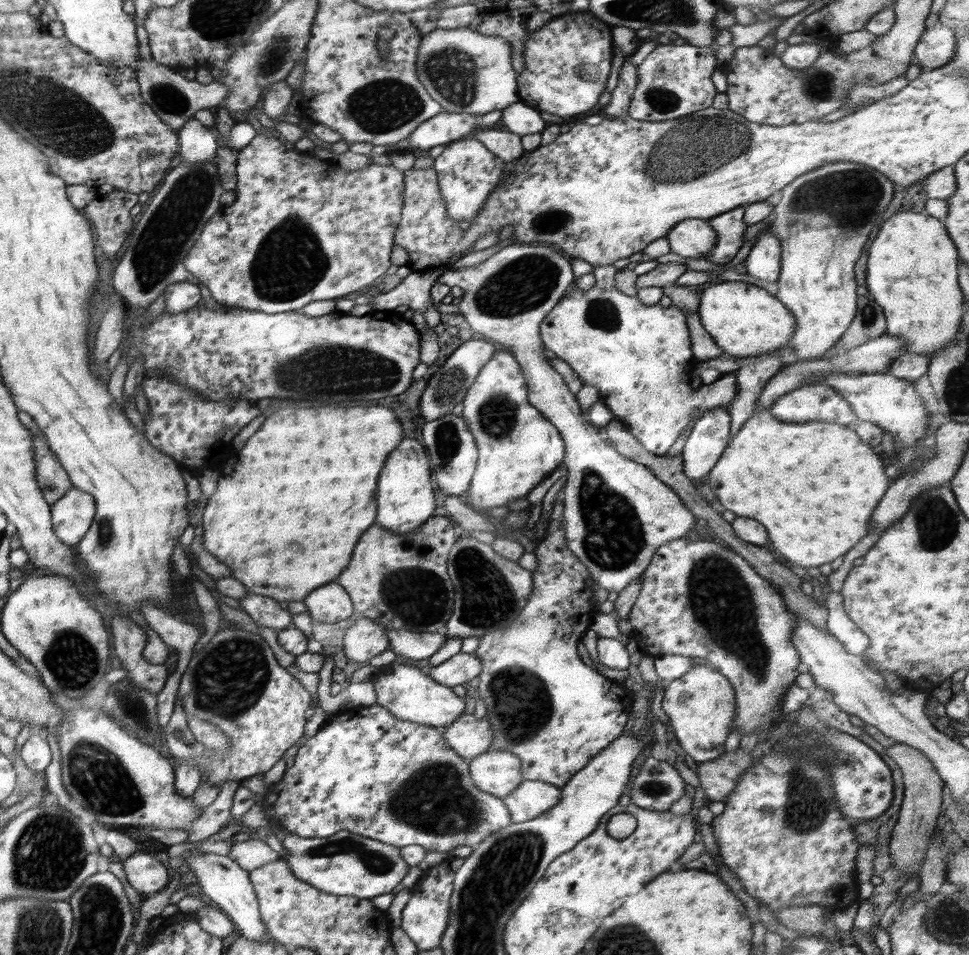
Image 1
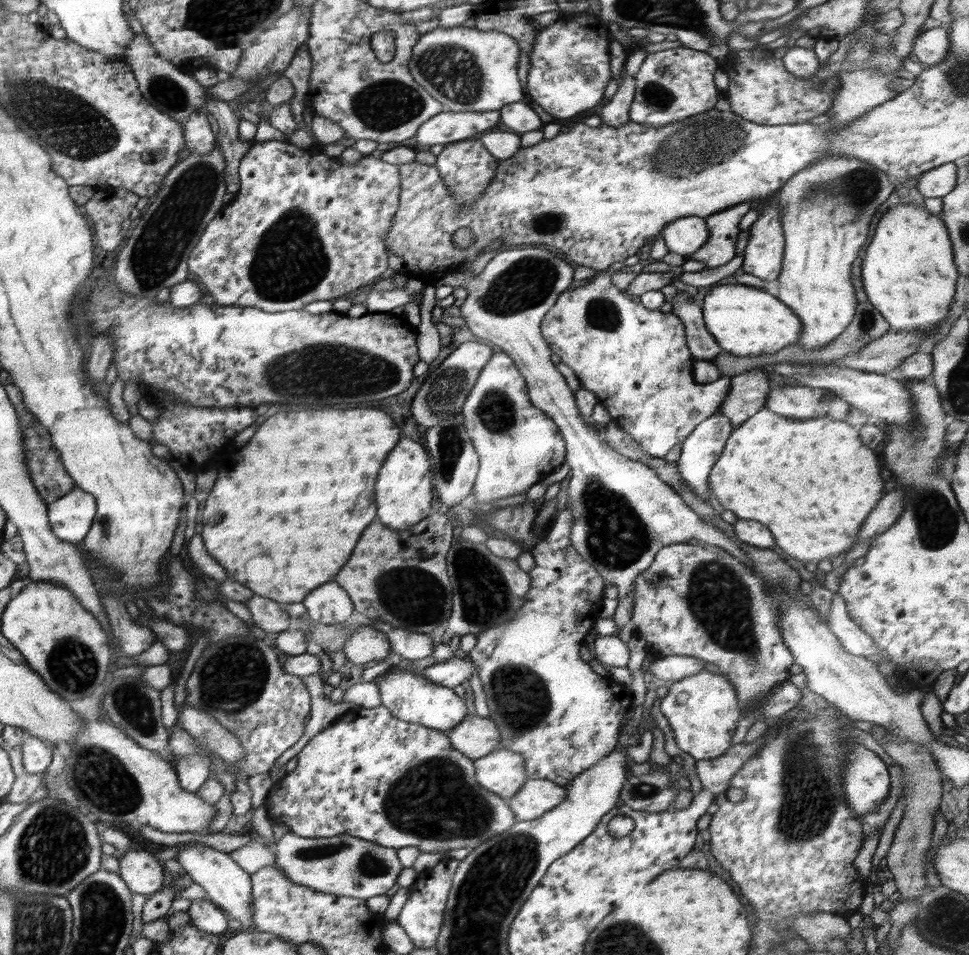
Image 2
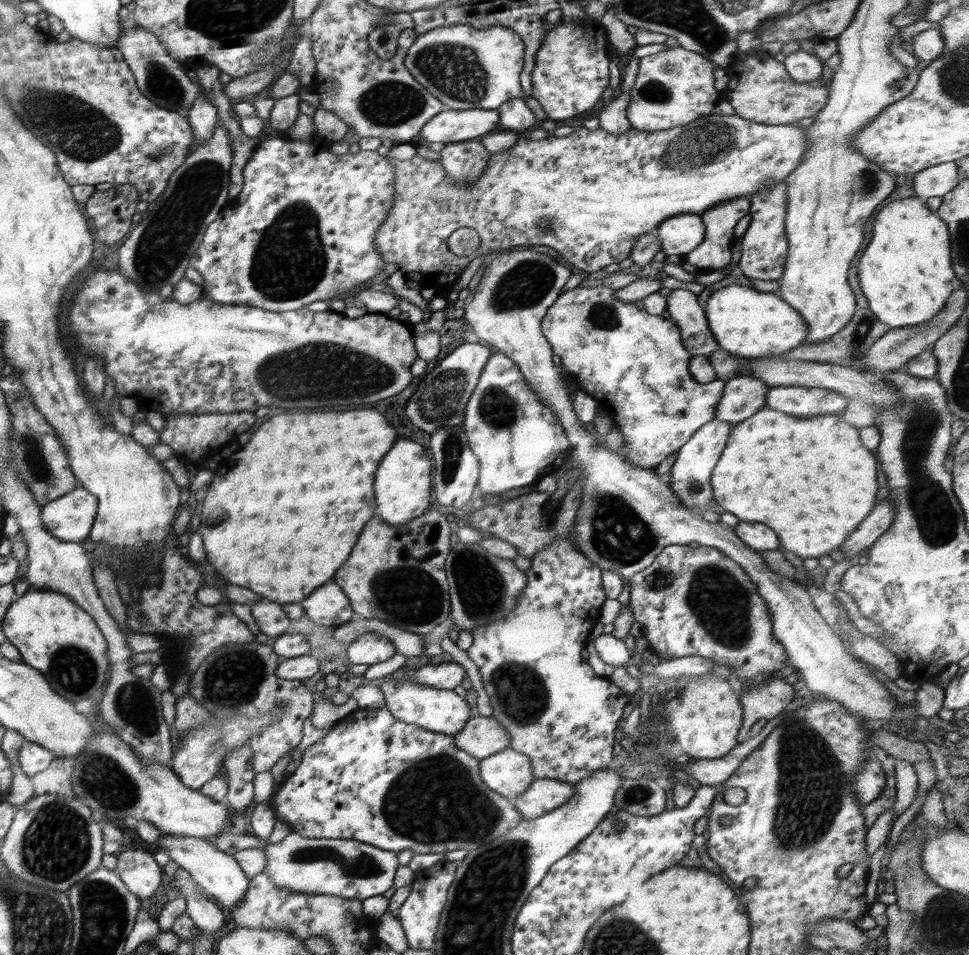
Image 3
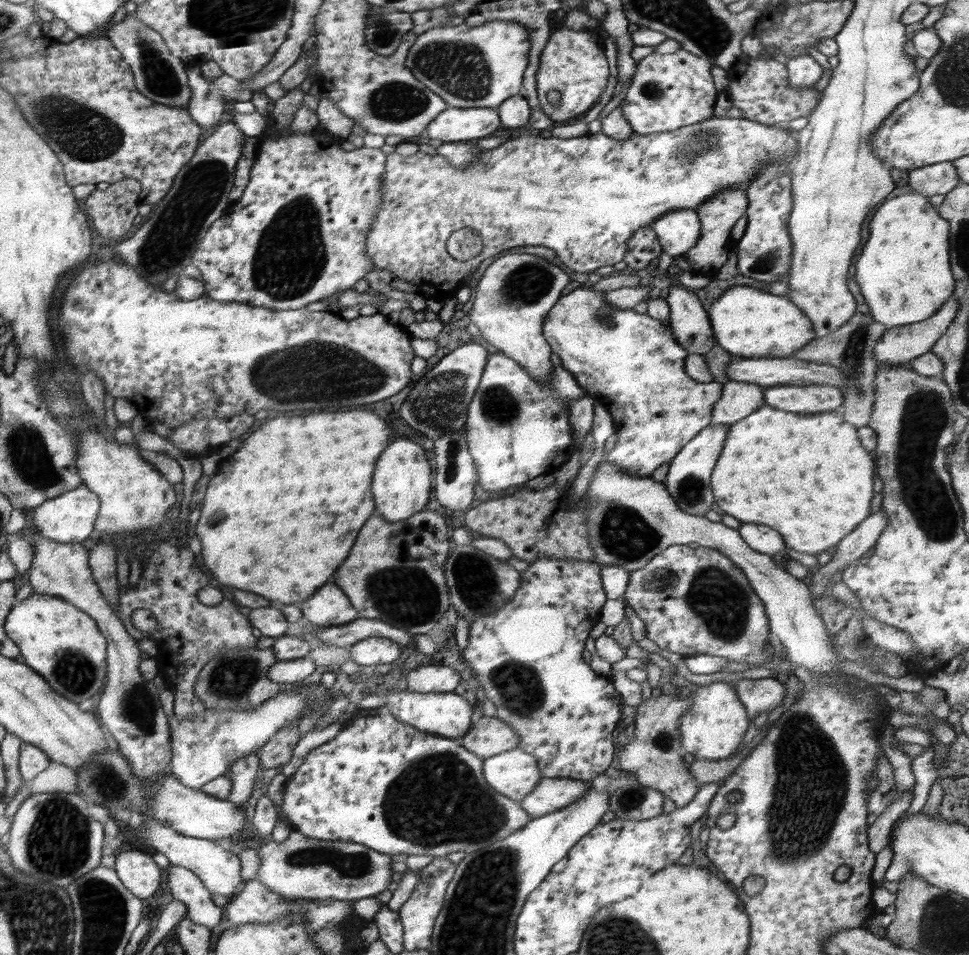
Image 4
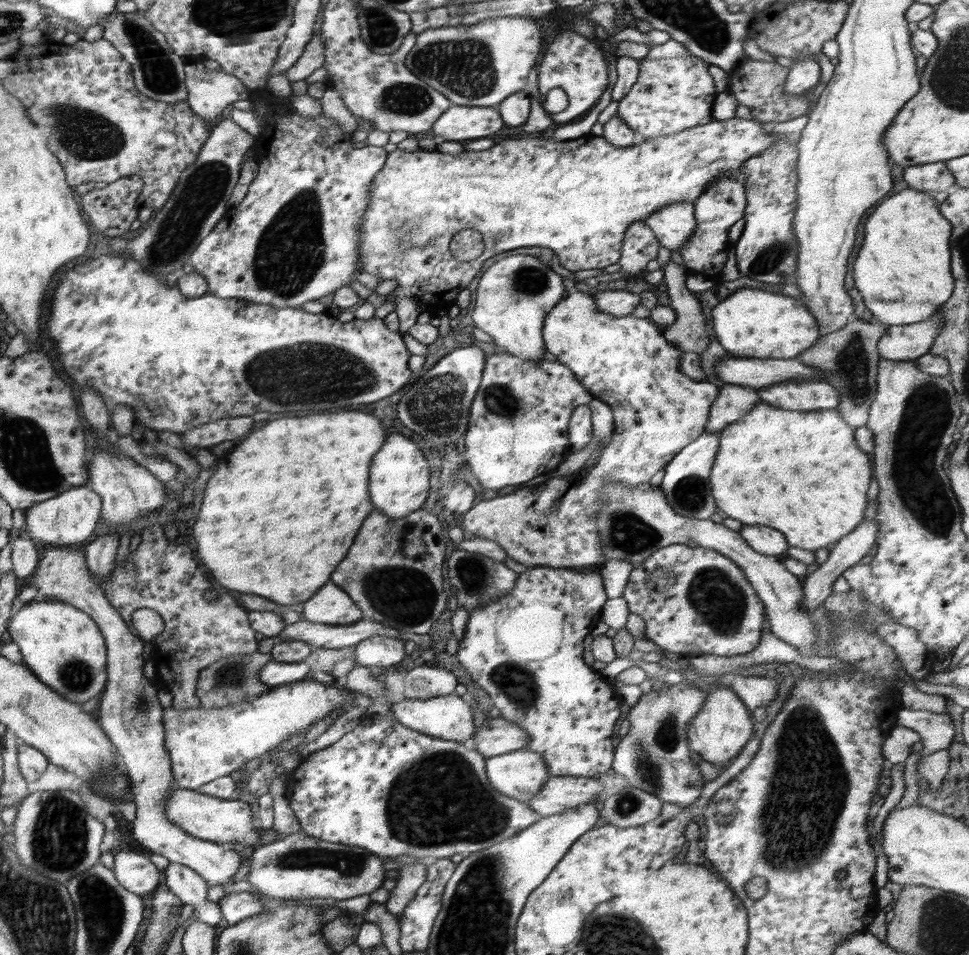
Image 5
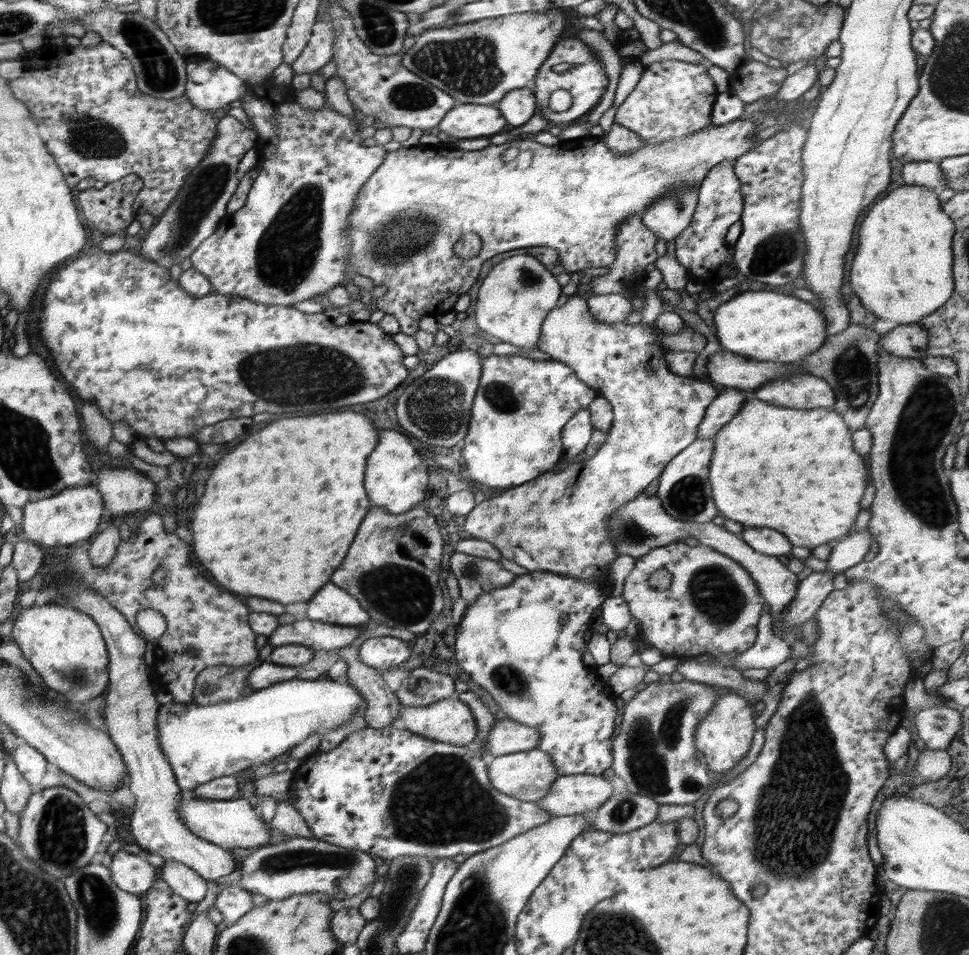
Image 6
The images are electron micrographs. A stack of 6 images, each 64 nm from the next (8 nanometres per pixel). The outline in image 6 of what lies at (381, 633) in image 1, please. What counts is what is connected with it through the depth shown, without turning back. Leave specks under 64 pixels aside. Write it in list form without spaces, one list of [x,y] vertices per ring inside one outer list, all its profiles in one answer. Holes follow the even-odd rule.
[[[376,636],[358,643],[358,658],[374,668],[390,668],[410,657],[412,644],[392,636]]]

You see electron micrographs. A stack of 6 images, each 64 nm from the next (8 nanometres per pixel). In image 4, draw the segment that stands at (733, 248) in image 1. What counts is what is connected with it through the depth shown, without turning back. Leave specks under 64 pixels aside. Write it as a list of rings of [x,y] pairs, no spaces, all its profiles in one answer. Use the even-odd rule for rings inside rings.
[[[730,188],[724,190],[716,196],[712,196],[708,202],[704,202],[702,206],[698,206],[696,210],[698,218],[700,219],[700,227],[702,227],[702,234],[700,240],[696,242],[694,248],[690,248],[683,256],[691,266],[692,271],[697,274],[716,276],[720,268],[728,261],[728,252],[733,245],[730,236],[732,227],[746,214],[748,208],[748,197],[742,188]]]

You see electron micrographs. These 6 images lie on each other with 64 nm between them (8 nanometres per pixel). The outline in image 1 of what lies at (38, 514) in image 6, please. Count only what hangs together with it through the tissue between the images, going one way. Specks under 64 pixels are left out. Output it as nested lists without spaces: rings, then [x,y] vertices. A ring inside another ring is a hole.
[[[74,487],[52,506],[53,531],[62,543],[77,546],[84,540],[95,520],[94,502],[92,495]]]

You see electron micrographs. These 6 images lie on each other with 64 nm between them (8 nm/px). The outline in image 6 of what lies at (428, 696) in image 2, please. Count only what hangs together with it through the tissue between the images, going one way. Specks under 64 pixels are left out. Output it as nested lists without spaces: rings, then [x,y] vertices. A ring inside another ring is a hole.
[[[456,691],[448,698],[438,699],[438,701],[424,706],[413,707],[400,704],[400,715],[394,721],[394,725],[398,729],[410,730],[410,732],[428,739],[457,745],[468,746],[477,736],[477,723],[471,708],[458,699]]]

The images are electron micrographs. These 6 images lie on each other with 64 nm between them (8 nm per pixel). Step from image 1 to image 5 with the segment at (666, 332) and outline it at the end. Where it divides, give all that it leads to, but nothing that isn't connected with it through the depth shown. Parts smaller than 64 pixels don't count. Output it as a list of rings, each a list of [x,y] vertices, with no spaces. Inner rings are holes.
[[[564,277],[564,287],[567,290],[567,297],[561,299],[556,306],[546,315],[544,319],[544,326],[542,328],[542,336],[544,343],[546,343],[546,352],[557,356],[556,360],[564,366],[568,366],[570,370],[575,374],[576,378],[580,381],[580,384],[592,394],[593,398],[602,400],[604,404],[608,404],[613,412],[614,418],[614,432],[612,432],[611,441],[606,448],[602,450],[598,462],[586,470],[582,474],[582,469],[572,476],[564,477],[550,477],[547,482],[534,481],[529,484],[517,486],[515,489],[506,490],[500,492],[497,497],[490,498],[485,497],[479,504],[473,506],[471,510],[465,513],[464,520],[462,522],[463,530],[472,532],[477,537],[489,538],[500,544],[501,548],[504,548],[506,555],[510,559],[514,559],[518,563],[526,565],[528,568],[536,566],[548,566],[548,567],[568,567],[570,569],[590,569],[590,567],[596,567],[598,571],[601,571],[605,562],[601,556],[601,547],[599,546],[600,538],[598,538],[598,530],[596,529],[596,518],[600,508],[603,504],[603,497],[598,493],[600,487],[606,482],[611,484],[625,484],[625,486],[635,487],[638,484],[645,484],[649,482],[652,476],[662,470],[665,466],[690,442],[698,438],[703,432],[708,422],[708,416],[710,414],[710,406],[718,398],[720,387],[716,386],[712,382],[708,381],[695,381],[693,378],[686,376],[680,371],[680,358],[684,351],[672,343],[668,343],[664,338],[664,327],[652,321],[651,318],[636,318],[631,314],[622,315],[620,317],[614,317],[614,315],[608,315],[602,311],[598,311],[598,307],[594,300],[594,292],[587,290],[586,288],[575,284],[573,278]]]

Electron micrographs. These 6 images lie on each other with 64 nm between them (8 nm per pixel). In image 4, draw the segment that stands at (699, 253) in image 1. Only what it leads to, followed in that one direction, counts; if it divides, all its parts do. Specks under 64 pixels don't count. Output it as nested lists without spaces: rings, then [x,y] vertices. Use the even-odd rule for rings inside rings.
[[[686,208],[666,212],[654,220],[650,228],[656,233],[663,252],[672,257],[684,255],[694,248],[702,234],[697,212]]]

